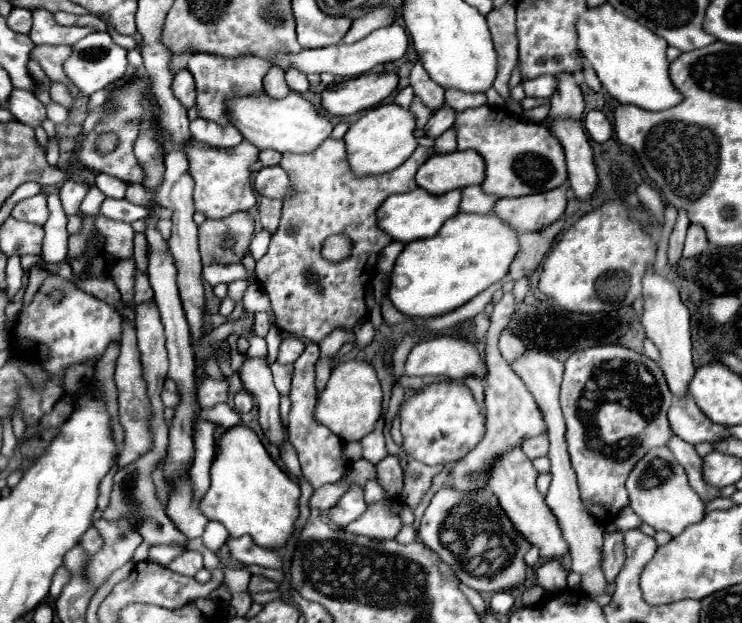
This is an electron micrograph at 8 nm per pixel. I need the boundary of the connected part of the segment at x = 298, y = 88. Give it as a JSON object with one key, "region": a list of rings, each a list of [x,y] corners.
{"region":[[[292,67],[292,71],[286,73],[286,81],[288,81],[288,87],[296,93],[306,93],[310,89],[310,83],[308,83],[306,75],[302,71],[296,71],[294,67]]]}

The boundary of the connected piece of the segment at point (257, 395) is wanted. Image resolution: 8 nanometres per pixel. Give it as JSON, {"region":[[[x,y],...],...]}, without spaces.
{"region":[[[248,359],[244,361],[240,369],[240,379],[244,383],[244,389],[258,401],[258,421],[268,437],[268,441],[276,447],[284,443],[286,431],[280,419],[280,393],[272,383],[272,373],[266,363],[266,359]]]}

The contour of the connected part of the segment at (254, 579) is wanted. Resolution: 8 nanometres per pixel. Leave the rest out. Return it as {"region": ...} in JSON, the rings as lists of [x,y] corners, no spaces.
{"region":[[[252,575],[250,583],[248,583],[248,591],[250,593],[260,593],[260,591],[274,591],[278,589],[278,583],[262,577],[262,575]]]}

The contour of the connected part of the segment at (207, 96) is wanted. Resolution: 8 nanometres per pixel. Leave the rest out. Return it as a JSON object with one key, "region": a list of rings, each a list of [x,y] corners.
{"region":[[[194,53],[188,61],[188,69],[192,71],[192,75],[196,79],[196,91],[198,91],[196,105],[200,107],[200,117],[216,121],[218,125],[228,125],[224,101],[234,95],[258,93],[262,89],[264,75],[270,69],[270,61],[252,57],[252,55],[228,59],[228,57],[220,57],[220,55],[212,55],[212,53]]]}

